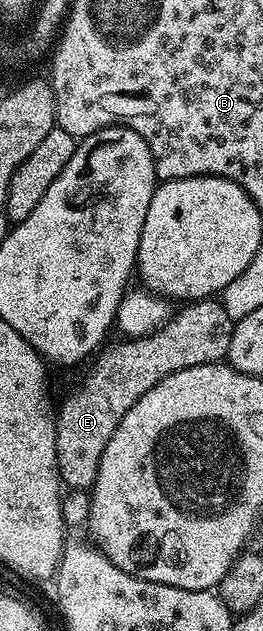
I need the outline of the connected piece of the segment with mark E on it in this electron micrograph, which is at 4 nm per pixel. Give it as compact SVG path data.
M219 299L194 300L181 308L184 309L173 311L169 320L149 336L124 338L113 348L105 347L91 361L92 369L85 374L84 381L61 402L60 413L57 411L54 419L58 474L65 489L88 490L96 483L98 462L102 450L106 450L106 442L110 442L110 434L118 430L118 422L122 422L126 410L146 390L158 386L162 378L178 370L214 364L227 357L234 322Z

